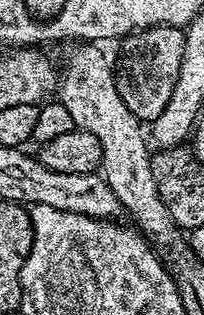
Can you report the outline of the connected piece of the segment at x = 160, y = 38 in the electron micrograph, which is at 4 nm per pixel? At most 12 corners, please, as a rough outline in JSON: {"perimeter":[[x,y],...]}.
{"perimeter":[[159,26],[121,40],[121,102],[155,120],[177,86],[187,41]]}

